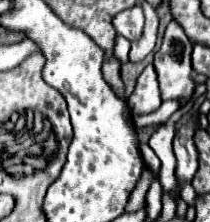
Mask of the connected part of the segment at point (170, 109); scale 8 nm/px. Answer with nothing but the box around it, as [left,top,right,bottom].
[134,101,178,129]

